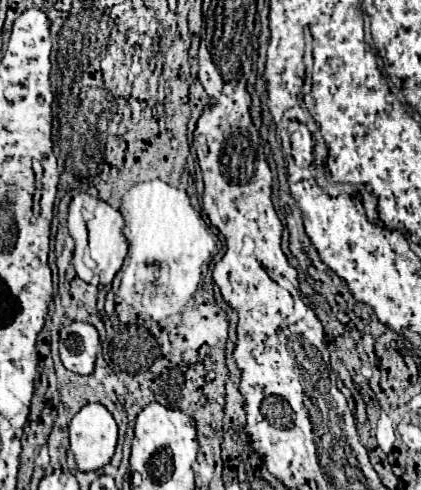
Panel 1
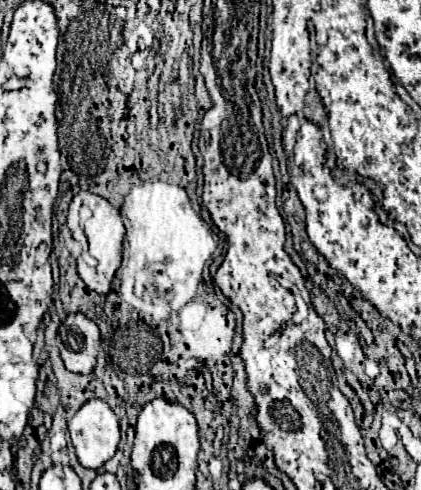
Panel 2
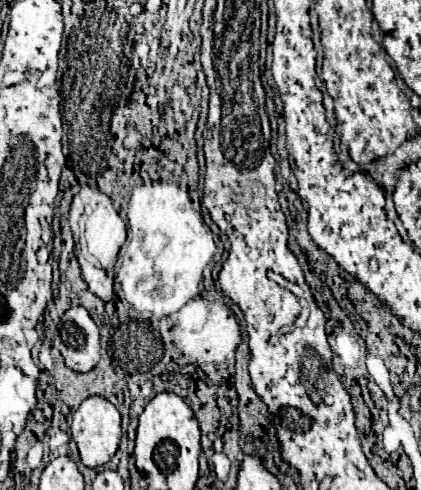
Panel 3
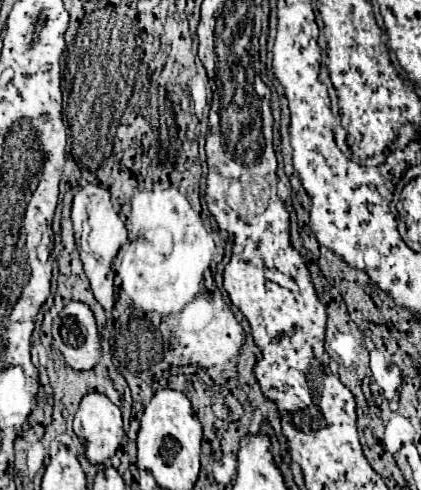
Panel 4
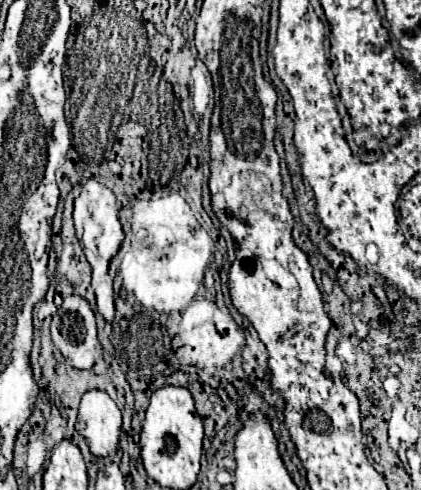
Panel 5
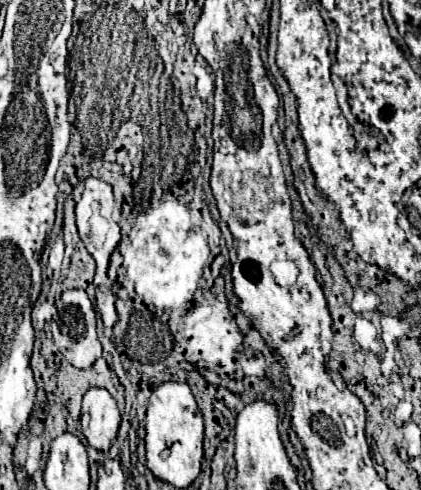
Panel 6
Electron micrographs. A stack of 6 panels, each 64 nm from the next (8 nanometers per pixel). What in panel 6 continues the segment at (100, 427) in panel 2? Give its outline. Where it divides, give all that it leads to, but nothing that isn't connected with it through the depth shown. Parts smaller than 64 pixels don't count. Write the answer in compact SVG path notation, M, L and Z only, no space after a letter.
M90 388L84 394L80 424L92 448L96 450L110 448L118 432L120 410L114 396L106 388Z

